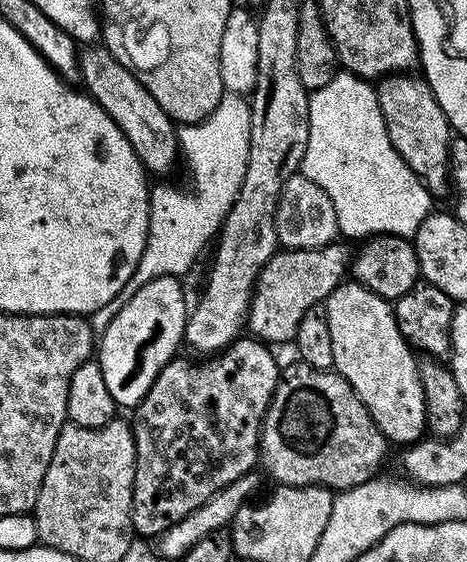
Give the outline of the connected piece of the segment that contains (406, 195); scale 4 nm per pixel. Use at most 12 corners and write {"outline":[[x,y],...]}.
{"outline":[[376,87],[310,91],[301,173],[339,234],[411,238],[431,191],[389,140]]}

